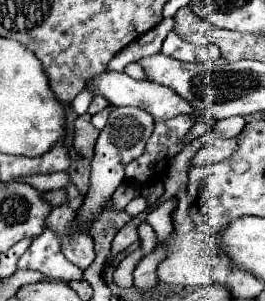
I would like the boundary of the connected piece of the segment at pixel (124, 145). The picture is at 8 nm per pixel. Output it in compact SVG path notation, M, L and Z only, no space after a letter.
M115 107L113 109L105 129L99 133L99 139L95 143L95 157L91 161L91 187L89 187L89 193L85 195L81 213L73 223L75 229L85 229L87 223L95 217L95 213L99 213L101 207L107 203L107 199L113 195L113 191L123 183L125 165L129 165L133 159L137 159L143 153L145 143L149 135L153 133L153 125L155 125L153 117L145 113L143 109L137 109L137 107Z

